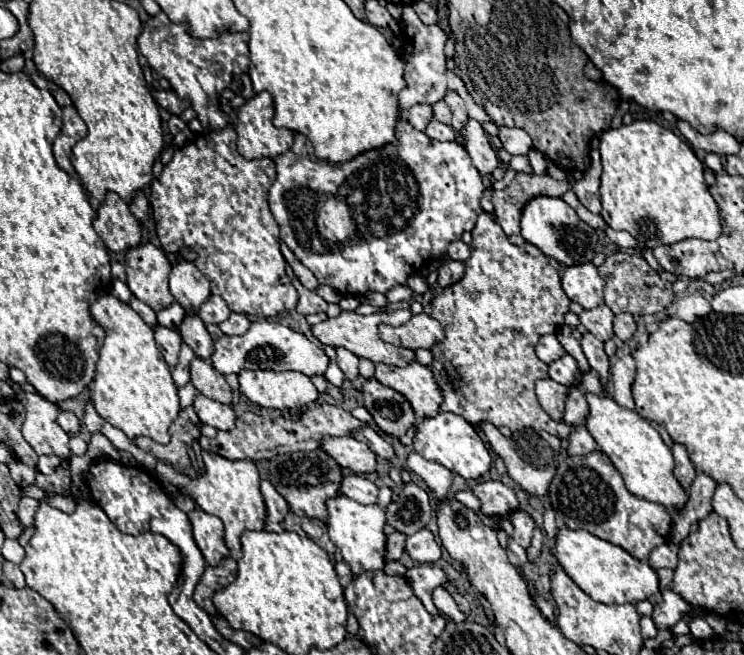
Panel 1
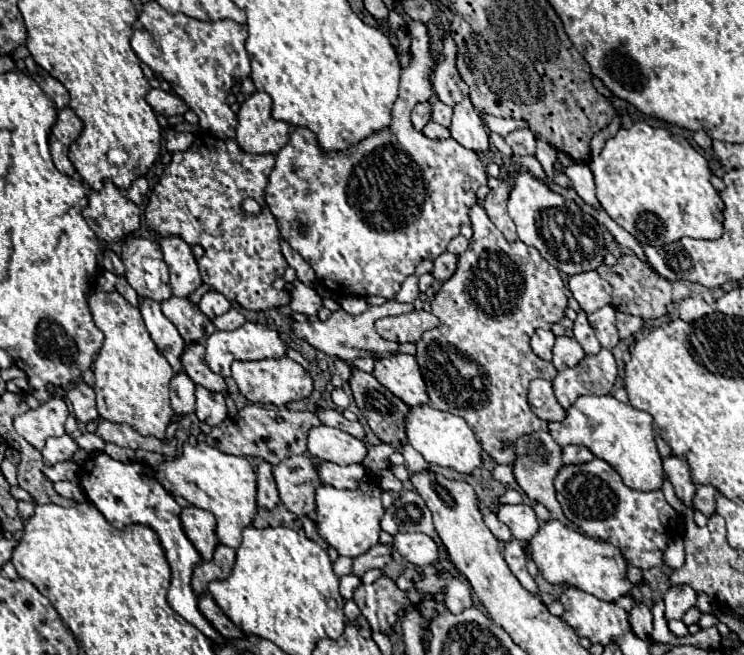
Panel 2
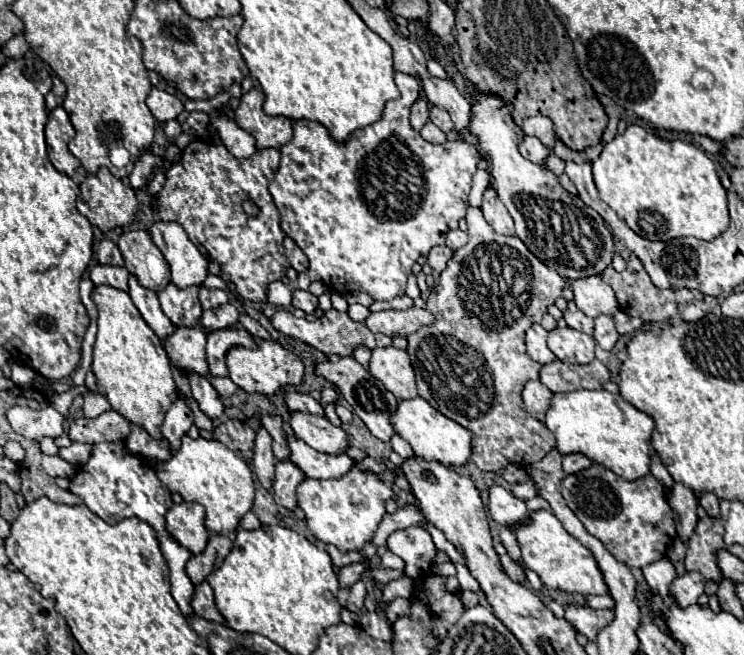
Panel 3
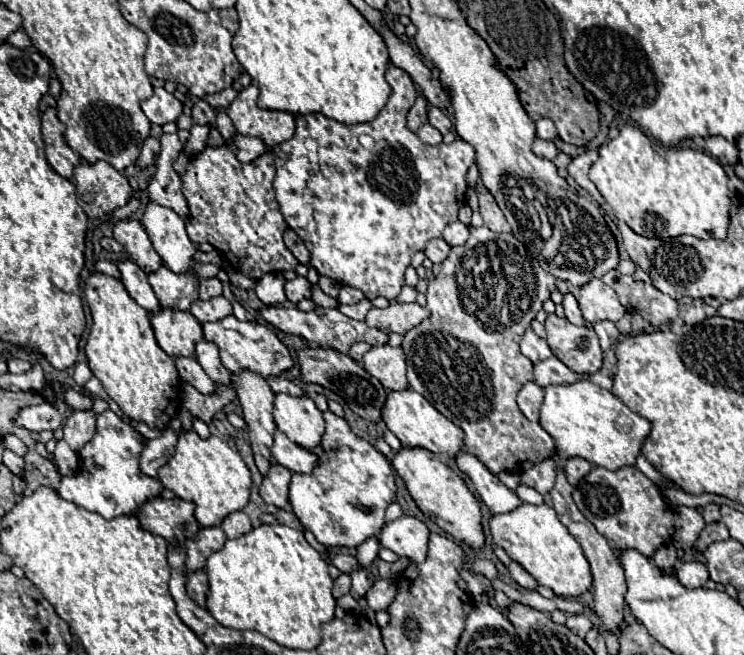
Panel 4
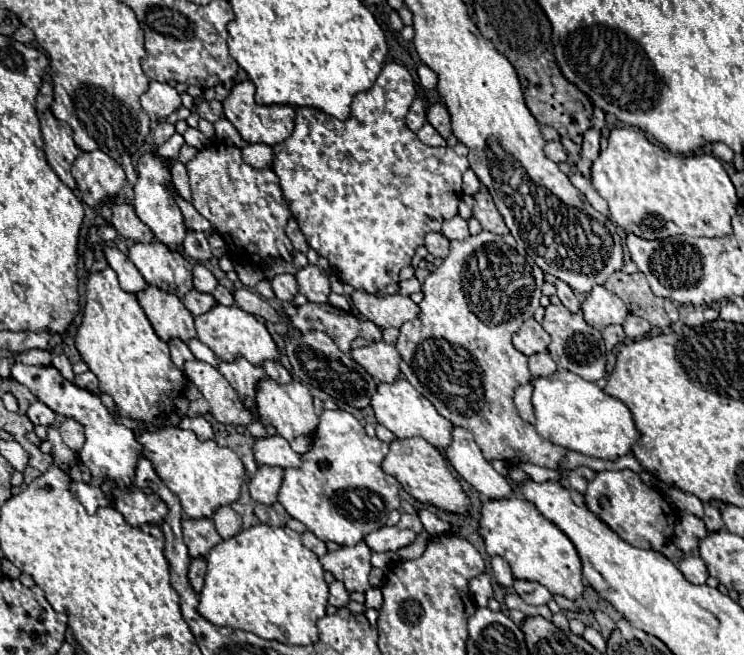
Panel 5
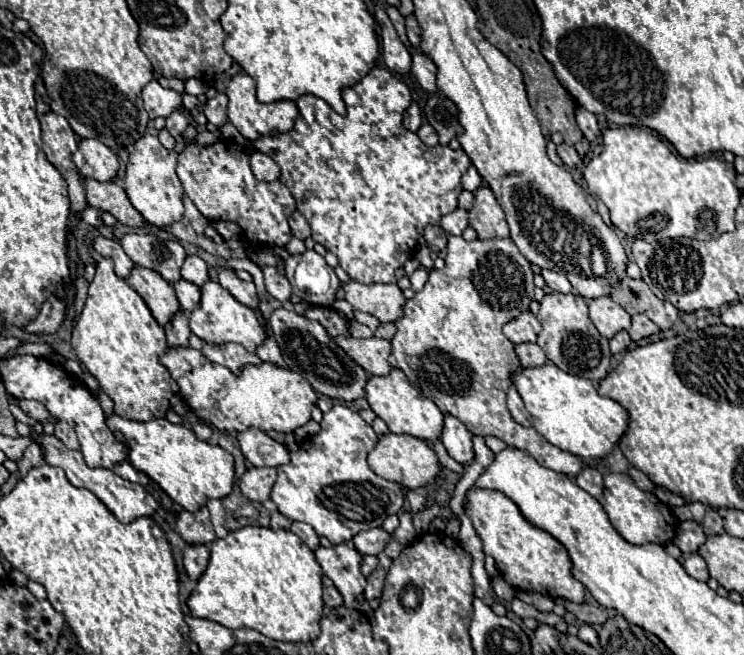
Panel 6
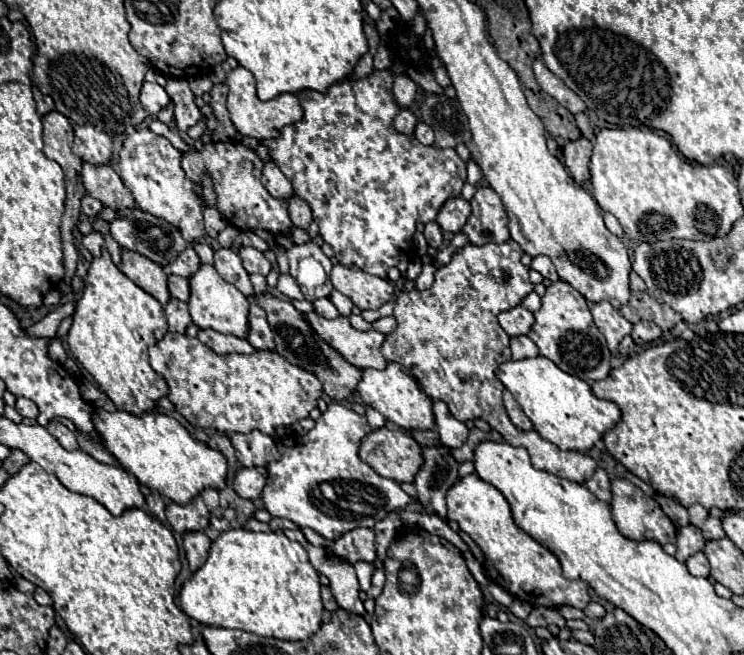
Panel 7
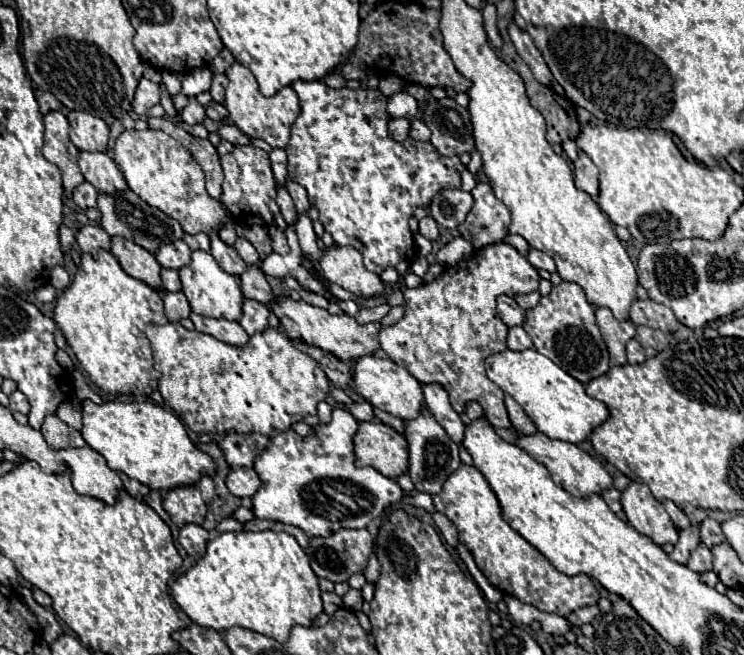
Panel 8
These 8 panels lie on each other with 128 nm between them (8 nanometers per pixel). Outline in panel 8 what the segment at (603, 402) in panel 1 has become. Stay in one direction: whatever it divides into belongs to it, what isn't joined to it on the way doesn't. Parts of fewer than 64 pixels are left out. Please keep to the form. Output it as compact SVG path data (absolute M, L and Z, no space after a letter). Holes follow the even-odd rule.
M506 348L502 352L490 354L484 364L486 376L524 408L524 412L536 424L538 432L546 434L552 440L578 444L586 440L590 432L608 418L608 408L600 400L590 398L578 380L574 380L534 348L522 352Z

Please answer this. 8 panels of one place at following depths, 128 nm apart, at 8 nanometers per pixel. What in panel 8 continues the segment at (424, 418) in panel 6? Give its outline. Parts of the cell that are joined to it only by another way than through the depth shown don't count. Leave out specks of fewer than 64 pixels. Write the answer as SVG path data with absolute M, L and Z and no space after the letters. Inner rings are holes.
M368 354L368 356L362 356L362 358L356 360L356 364L352 368L352 374L354 374L356 392L366 402L370 402L372 406L376 406L380 410L386 410L392 416L398 416L402 420L418 416L418 410L424 404L422 388L420 388L420 382L414 376L410 376L406 368L398 366L390 358L382 358L378 354Z

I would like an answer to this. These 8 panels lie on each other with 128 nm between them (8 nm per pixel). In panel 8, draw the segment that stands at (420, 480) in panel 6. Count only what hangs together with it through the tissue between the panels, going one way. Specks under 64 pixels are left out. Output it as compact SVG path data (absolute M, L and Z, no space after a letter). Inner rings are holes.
M378 420L358 422L358 432L354 434L354 454L356 454L356 466L372 466L380 474L384 474L392 480L398 478L408 466L406 438L402 434L398 434L392 426L386 426Z

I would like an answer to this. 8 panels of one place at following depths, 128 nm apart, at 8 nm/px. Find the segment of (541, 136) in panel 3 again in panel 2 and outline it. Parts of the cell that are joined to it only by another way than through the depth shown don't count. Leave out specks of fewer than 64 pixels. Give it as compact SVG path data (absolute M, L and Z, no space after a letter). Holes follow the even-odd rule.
M484 116L486 118L486 124L491 132L498 133L502 137L508 135L508 132L512 130L518 130L518 128L528 128L528 122L521 119L504 119L496 118L496 116ZM538 140L538 150L536 150L535 157L538 158L538 162L544 166L546 174L548 174L550 180L552 180L552 170L554 170L554 162L556 162L556 148L550 146L550 144L544 142L544 140Z

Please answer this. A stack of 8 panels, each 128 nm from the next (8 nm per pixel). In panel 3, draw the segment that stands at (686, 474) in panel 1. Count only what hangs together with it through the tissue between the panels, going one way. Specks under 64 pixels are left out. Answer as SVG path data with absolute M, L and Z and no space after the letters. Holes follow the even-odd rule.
M674 484L670 508L674 512L678 538L682 542L688 542L688 538L694 534L694 528L698 524L698 514L696 514L698 498L696 498L696 494L690 488L686 488L684 484Z

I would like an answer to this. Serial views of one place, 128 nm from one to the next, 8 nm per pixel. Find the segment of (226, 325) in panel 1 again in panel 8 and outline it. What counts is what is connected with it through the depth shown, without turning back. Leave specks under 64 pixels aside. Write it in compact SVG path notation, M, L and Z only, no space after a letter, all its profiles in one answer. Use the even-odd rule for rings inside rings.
M162 268L160 276L162 276L162 288L164 288L164 290L168 290L168 292L178 292L178 290L182 290L180 278L178 278L178 272L176 272L176 270Z

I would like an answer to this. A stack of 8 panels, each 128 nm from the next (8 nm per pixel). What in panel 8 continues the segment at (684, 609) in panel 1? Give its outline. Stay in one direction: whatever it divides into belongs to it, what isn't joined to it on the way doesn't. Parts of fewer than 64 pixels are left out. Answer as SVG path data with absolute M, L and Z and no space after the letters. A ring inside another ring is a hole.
M700 544L694 552L692 552L692 556L690 556L690 562L686 564L690 570L694 570L694 572L706 572L706 570L712 570L712 552L710 552L710 548L706 548L704 544Z

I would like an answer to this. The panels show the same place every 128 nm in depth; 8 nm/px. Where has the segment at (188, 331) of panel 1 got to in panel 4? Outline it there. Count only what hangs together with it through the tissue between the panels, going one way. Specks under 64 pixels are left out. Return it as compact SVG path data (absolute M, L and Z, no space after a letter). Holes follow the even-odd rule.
M160 266L148 274L148 282L162 308L178 308L189 311L192 302L198 299L194 272L176 274L168 266Z

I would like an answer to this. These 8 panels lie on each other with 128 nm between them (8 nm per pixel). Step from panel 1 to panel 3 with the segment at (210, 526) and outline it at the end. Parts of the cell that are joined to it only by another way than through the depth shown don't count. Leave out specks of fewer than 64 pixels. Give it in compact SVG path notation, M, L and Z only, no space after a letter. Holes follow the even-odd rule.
M196 502L172 504L166 512L168 534L192 554L200 554L206 548L206 526L204 526L204 506Z

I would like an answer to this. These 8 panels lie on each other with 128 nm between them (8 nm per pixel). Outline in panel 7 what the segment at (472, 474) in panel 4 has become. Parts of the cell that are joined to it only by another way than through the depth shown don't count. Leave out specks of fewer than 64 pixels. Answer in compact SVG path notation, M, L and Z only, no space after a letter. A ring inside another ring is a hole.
M434 400L432 410L434 410L434 420L436 420L436 430L440 434L440 442L450 448L460 448L464 440L468 438L466 424L456 420L442 400Z

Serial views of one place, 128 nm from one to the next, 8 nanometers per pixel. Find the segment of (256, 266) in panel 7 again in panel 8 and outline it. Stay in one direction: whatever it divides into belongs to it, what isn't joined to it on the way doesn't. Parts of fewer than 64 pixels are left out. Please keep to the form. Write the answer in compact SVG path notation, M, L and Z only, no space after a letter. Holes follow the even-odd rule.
M238 238L238 240L234 242L234 248L236 248L236 252L240 254L240 258L242 258L246 264L260 262L256 248L254 248L254 246L252 246L252 244L250 244L246 238Z

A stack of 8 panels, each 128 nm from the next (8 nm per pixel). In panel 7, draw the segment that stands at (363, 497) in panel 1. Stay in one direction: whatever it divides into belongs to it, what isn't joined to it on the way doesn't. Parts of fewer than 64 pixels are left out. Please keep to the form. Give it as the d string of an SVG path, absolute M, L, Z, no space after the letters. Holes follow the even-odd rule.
M252 430L248 434L232 434L232 446L236 448L236 458L242 466L266 466L274 458L278 458L276 444L270 436L260 430Z

